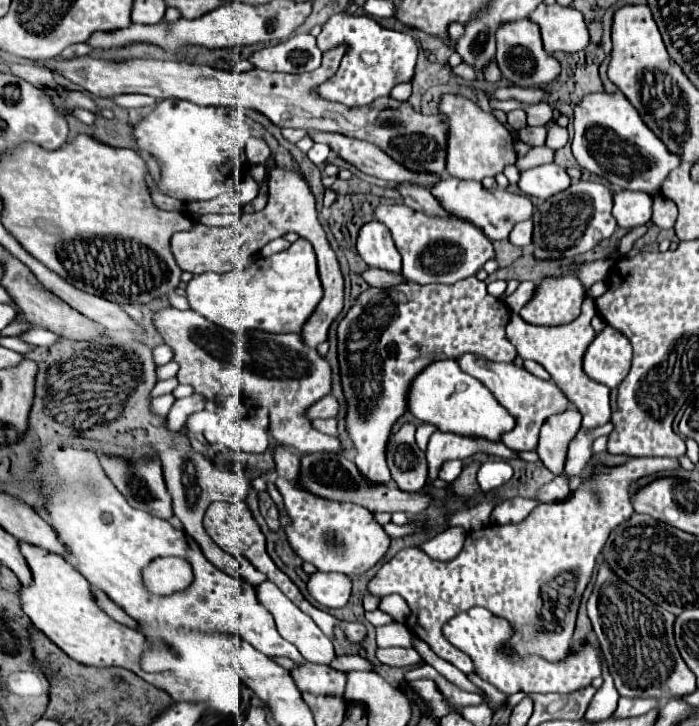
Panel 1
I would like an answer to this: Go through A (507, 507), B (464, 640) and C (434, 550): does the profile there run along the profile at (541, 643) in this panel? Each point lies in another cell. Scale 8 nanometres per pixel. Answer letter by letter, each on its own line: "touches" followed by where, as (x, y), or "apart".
A: touches (515, 523)
B: touches (508, 641)
C: touches (440, 559)

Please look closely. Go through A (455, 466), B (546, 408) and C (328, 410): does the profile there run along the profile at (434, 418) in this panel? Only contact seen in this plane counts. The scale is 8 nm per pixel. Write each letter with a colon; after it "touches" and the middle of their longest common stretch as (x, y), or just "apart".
A: apart
B: touches (493, 397)
C: apart

